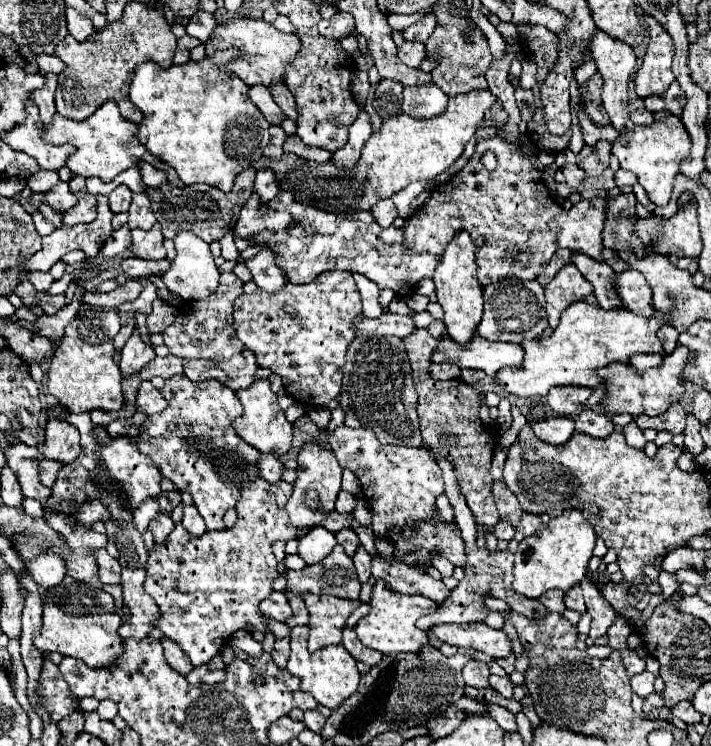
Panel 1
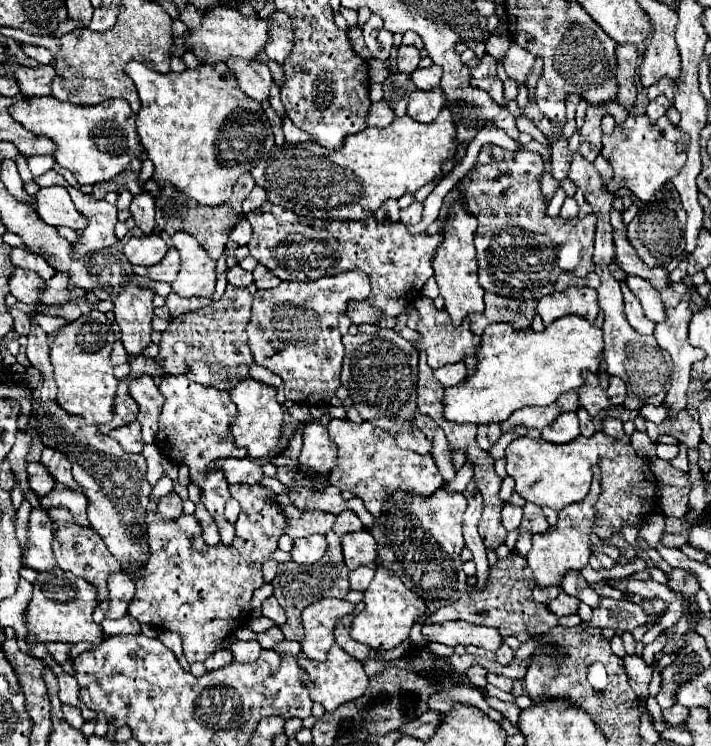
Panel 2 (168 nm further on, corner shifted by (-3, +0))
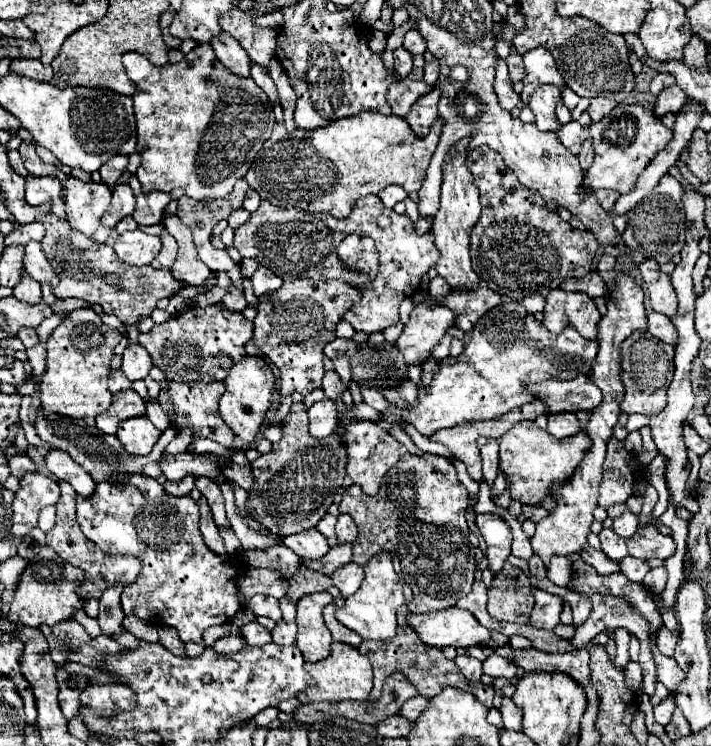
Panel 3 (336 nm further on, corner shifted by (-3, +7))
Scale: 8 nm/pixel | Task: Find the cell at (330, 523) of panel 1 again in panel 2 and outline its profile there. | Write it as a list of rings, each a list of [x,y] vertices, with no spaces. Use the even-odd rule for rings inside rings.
[[[278,494],[276,504],[280,504],[280,508],[284,508],[284,514],[288,516],[286,534],[292,540],[304,538],[310,534],[326,534],[332,530],[332,524],[336,520],[336,516],[322,510],[312,510],[312,512],[296,510],[296,506],[290,504],[290,498],[286,494]]]

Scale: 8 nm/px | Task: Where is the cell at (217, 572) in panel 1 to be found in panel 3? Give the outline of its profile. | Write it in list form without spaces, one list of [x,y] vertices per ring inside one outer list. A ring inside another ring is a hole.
[[[130,475],[130,487],[112,487],[100,483],[92,497],[76,497],[76,517],[82,533],[94,541],[104,553],[136,557],[142,563],[140,577],[122,593],[122,609],[126,615],[138,615],[144,621],[170,625],[178,631],[184,643],[202,643],[202,633],[220,623],[228,623],[240,609],[238,581],[248,571],[244,563],[228,561],[210,551],[199,529],[200,513],[192,497],[172,497],[162,491],[156,479],[144,475]]]

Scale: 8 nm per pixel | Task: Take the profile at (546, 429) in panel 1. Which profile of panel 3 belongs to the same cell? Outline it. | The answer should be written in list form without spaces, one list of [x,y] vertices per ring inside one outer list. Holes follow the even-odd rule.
[[[550,413],[548,415],[548,433],[556,439],[564,439],[576,435],[580,431],[580,423],[574,413]]]

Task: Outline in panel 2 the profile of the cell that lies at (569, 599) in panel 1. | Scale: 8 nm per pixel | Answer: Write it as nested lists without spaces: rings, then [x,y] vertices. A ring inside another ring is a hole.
[[[564,592],[558,594],[558,598],[554,598],[550,604],[548,604],[548,610],[554,612],[558,618],[560,616],[568,616],[568,614],[574,614],[576,608],[578,608],[580,600],[576,600],[574,596],[568,596]]]

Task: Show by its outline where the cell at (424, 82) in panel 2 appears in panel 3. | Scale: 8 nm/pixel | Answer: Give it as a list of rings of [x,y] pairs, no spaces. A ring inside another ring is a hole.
[[[426,51],[426,65],[424,65],[424,83],[428,83],[428,85],[436,83],[438,75],[440,75],[440,65],[438,65],[436,57],[432,57],[432,53],[428,53],[428,51]]]

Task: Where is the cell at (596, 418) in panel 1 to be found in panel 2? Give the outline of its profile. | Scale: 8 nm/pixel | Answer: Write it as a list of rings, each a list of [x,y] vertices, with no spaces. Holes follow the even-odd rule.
[[[606,418],[602,422],[602,426],[604,426],[604,434],[608,434],[608,436],[614,436],[614,438],[624,438],[626,436],[624,430],[622,430],[622,422],[616,420],[616,418]]]

